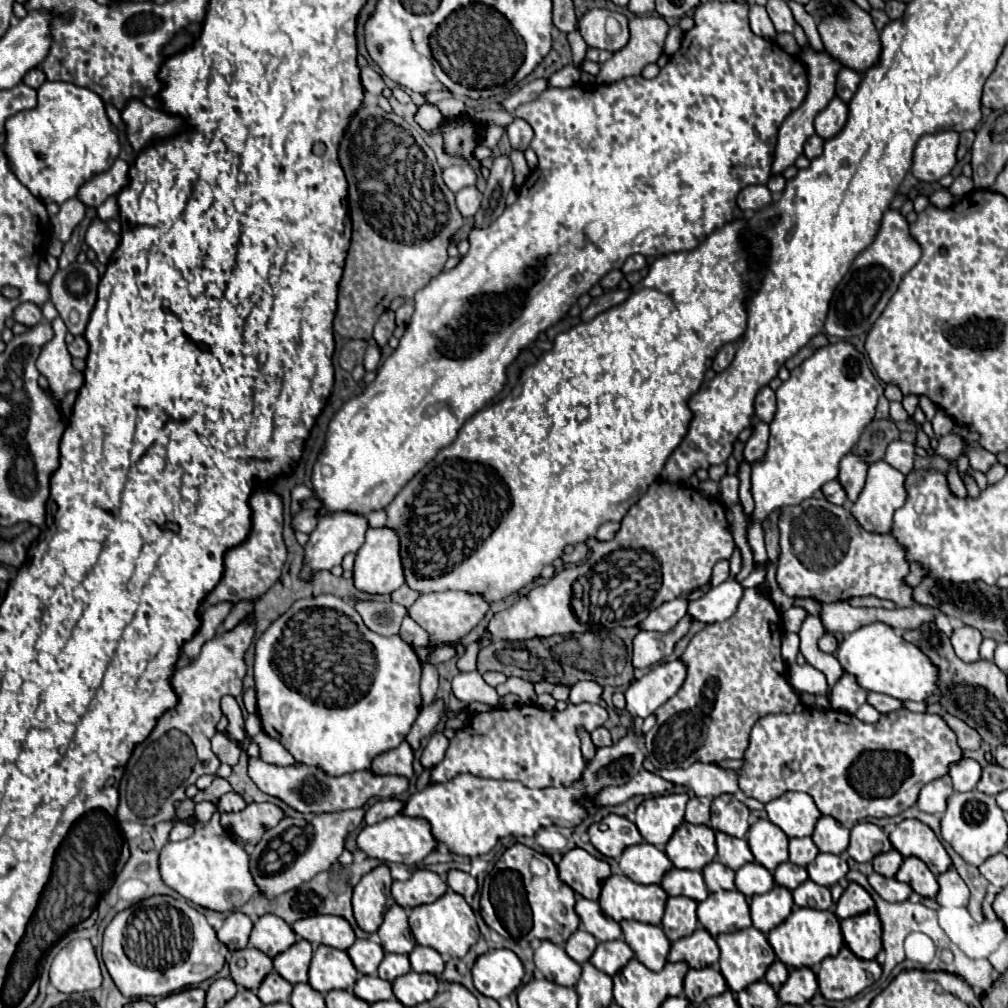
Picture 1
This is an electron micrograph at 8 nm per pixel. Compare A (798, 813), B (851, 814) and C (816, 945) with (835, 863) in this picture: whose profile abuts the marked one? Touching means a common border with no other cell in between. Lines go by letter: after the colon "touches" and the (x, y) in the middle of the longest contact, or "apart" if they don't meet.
A: apart
B: apart
C: apart

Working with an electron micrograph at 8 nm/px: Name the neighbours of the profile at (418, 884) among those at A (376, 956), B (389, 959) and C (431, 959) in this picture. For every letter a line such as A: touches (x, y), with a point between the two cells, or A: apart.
A: apart
B: apart
C: apart

